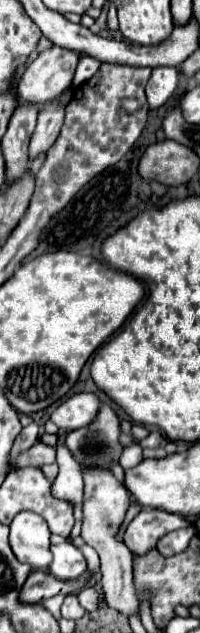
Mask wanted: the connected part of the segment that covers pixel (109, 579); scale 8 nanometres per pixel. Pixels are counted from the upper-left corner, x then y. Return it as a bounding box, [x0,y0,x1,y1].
[81,469,139,615]

